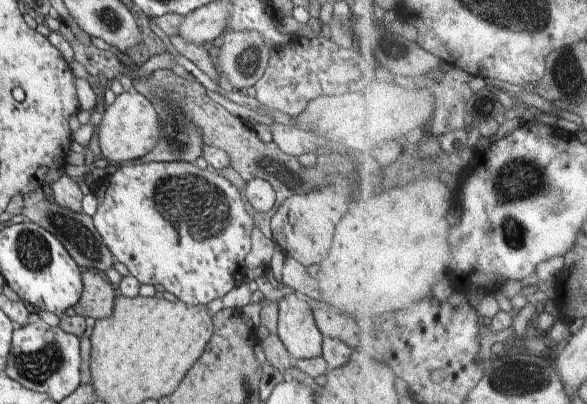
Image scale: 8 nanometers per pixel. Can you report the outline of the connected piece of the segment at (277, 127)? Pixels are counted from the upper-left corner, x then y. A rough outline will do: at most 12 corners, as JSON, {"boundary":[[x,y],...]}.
{"boundary":[[273,123],[272,140],[281,151],[301,156],[322,143],[317,134]]}

